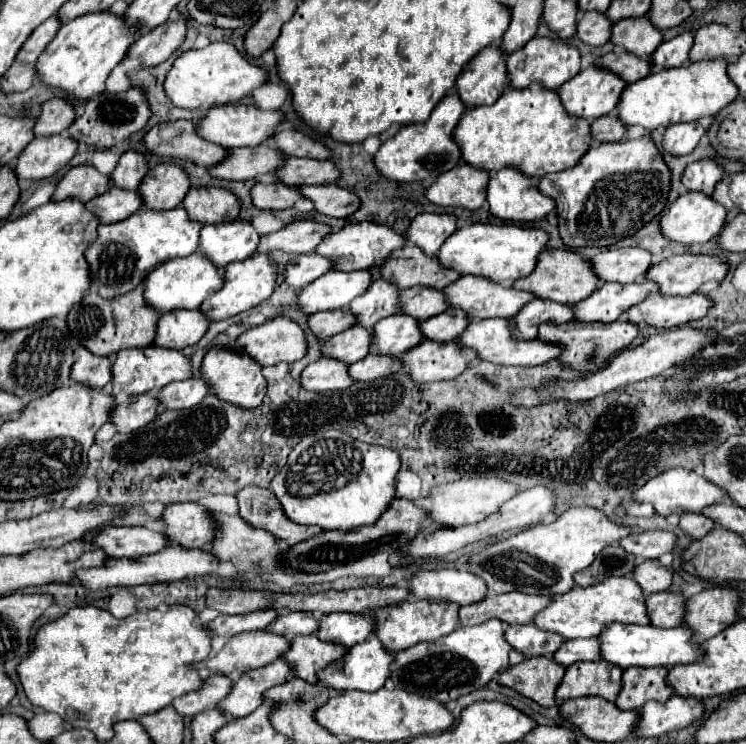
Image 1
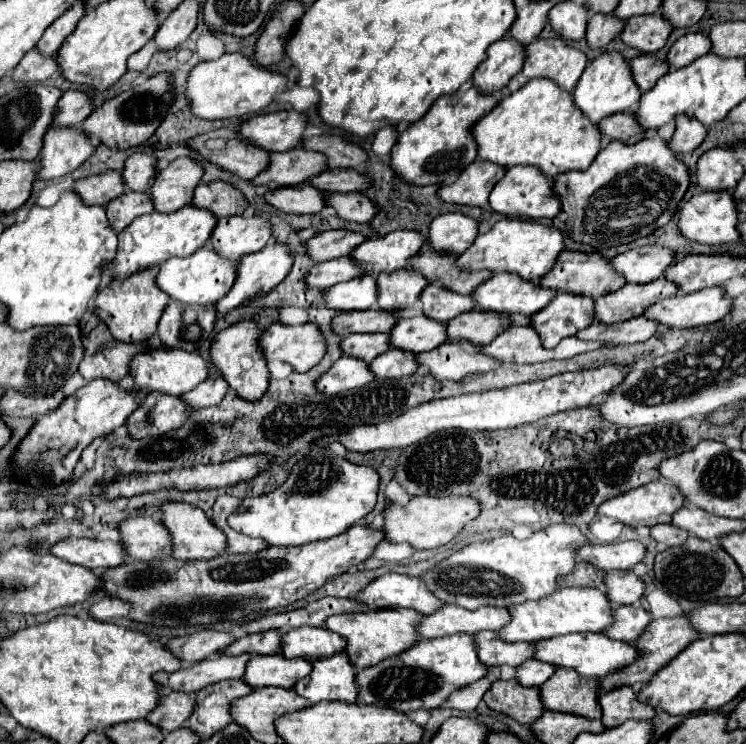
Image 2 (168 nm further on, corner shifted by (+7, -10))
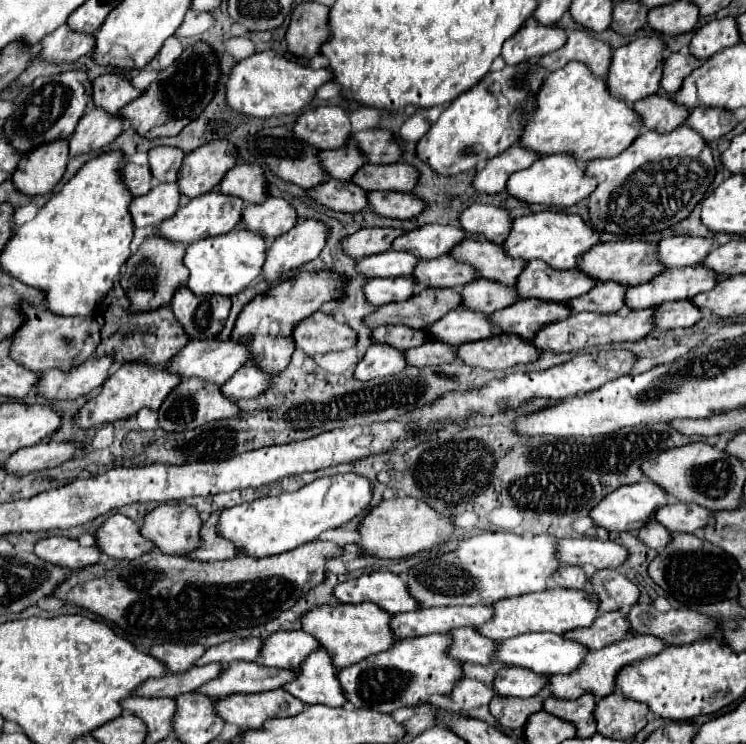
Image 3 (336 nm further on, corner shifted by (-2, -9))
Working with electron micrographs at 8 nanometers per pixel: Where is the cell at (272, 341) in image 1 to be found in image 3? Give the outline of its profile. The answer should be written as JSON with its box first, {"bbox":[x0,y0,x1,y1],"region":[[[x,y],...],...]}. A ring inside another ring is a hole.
{"bbox":[293,310,357,356],"region":[[[317,310],[313,316],[299,322],[293,338],[297,348],[309,356],[317,356],[333,350],[353,348],[357,342],[357,332],[347,324],[339,324],[331,314]]]}

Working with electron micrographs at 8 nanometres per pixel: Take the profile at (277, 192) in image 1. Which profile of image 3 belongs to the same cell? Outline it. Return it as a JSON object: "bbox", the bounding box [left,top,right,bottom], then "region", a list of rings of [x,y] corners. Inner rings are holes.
{"bbox":[309,178,369,212],"region":[[[333,178],[315,190],[309,190],[309,196],[319,204],[339,212],[361,212],[369,204],[365,190],[359,190],[359,186],[353,182],[339,182]]]}

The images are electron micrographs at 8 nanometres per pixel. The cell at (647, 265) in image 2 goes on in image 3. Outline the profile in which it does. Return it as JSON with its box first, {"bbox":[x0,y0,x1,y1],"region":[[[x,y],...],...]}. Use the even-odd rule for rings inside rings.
{"bbox":[659,236,713,268],"region":[[[671,236],[659,242],[659,260],[667,268],[701,264],[713,248],[713,238]]]}

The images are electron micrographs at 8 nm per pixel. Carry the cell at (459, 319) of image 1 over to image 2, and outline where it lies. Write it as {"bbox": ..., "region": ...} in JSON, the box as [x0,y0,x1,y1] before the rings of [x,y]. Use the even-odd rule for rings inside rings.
{"bbox":[448,311,510,345],"region":[[[466,311],[452,321],[448,321],[448,339],[450,341],[470,341],[474,345],[486,345],[502,327],[510,323],[510,317],[490,315],[488,311]]]}

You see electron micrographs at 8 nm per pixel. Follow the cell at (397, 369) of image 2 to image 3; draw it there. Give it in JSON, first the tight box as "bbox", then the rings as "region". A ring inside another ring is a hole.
{"bbox":[405,342,455,366],"region":[[[425,342],[423,346],[411,348],[405,352],[409,366],[439,366],[445,362],[455,362],[455,346],[447,346],[441,342]]]}

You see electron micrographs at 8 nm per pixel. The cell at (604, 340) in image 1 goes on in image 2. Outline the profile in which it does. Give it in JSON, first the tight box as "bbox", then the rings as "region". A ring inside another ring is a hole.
{"bbox":[576,317,658,347],"region":[[[634,317],[628,319],[626,323],[614,323],[614,325],[594,321],[590,327],[578,331],[576,337],[584,341],[602,341],[606,347],[616,347],[616,345],[632,345],[646,341],[656,333],[656,327],[658,323],[646,317]]]}

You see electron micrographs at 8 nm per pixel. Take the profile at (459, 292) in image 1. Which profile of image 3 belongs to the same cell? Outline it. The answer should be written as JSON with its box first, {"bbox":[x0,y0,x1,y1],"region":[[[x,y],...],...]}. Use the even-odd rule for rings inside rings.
{"bbox":[517,262,599,302],"region":[[[527,262],[517,282],[521,298],[567,302],[587,294],[599,280],[581,270],[551,270],[545,262]]]}

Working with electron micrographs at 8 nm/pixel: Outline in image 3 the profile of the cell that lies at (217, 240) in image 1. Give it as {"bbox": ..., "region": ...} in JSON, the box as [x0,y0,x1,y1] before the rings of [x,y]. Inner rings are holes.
{"bbox":[243,196,297,242],"region":[[[269,196],[263,204],[251,204],[243,210],[243,224],[249,230],[261,230],[273,242],[297,224],[297,212],[287,200]]]}

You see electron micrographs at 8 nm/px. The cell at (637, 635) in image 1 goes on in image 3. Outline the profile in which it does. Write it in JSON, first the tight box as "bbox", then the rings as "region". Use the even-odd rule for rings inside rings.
{"bbox":[495,634,589,674],"region":[[[519,634],[515,638],[509,638],[507,642],[497,644],[495,660],[507,666],[527,668],[535,674],[569,674],[579,668],[587,652],[589,650],[579,642],[569,642],[559,634]]]}

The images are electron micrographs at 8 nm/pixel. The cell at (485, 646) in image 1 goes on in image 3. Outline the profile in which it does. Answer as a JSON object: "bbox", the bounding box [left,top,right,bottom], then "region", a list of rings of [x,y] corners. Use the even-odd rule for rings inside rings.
{"bbox":[337,634,461,712],"region":[[[429,634],[417,638],[403,638],[389,650],[373,654],[353,666],[339,668],[337,678],[343,688],[343,696],[355,708],[369,708],[377,712],[393,712],[403,706],[425,702],[433,694],[447,694],[461,678],[461,662],[447,654],[451,644],[449,634]]]}

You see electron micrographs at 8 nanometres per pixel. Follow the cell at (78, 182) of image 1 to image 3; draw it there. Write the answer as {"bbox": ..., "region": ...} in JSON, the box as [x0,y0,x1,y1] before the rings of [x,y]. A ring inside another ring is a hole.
{"bbox":[123,164,151,196],"region":[[[125,164],[123,168],[123,178],[125,178],[125,184],[129,186],[131,194],[133,196],[143,196],[151,190],[151,170],[149,166],[137,166],[137,164]]]}

